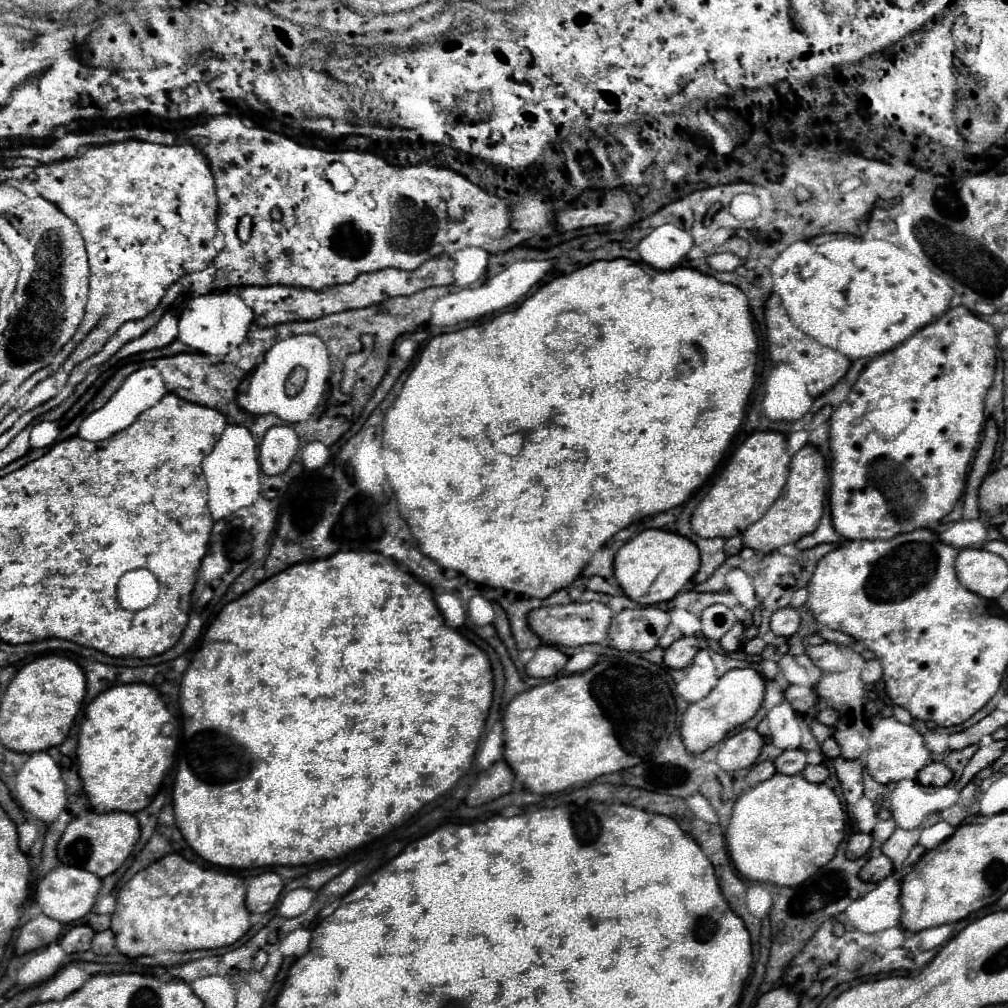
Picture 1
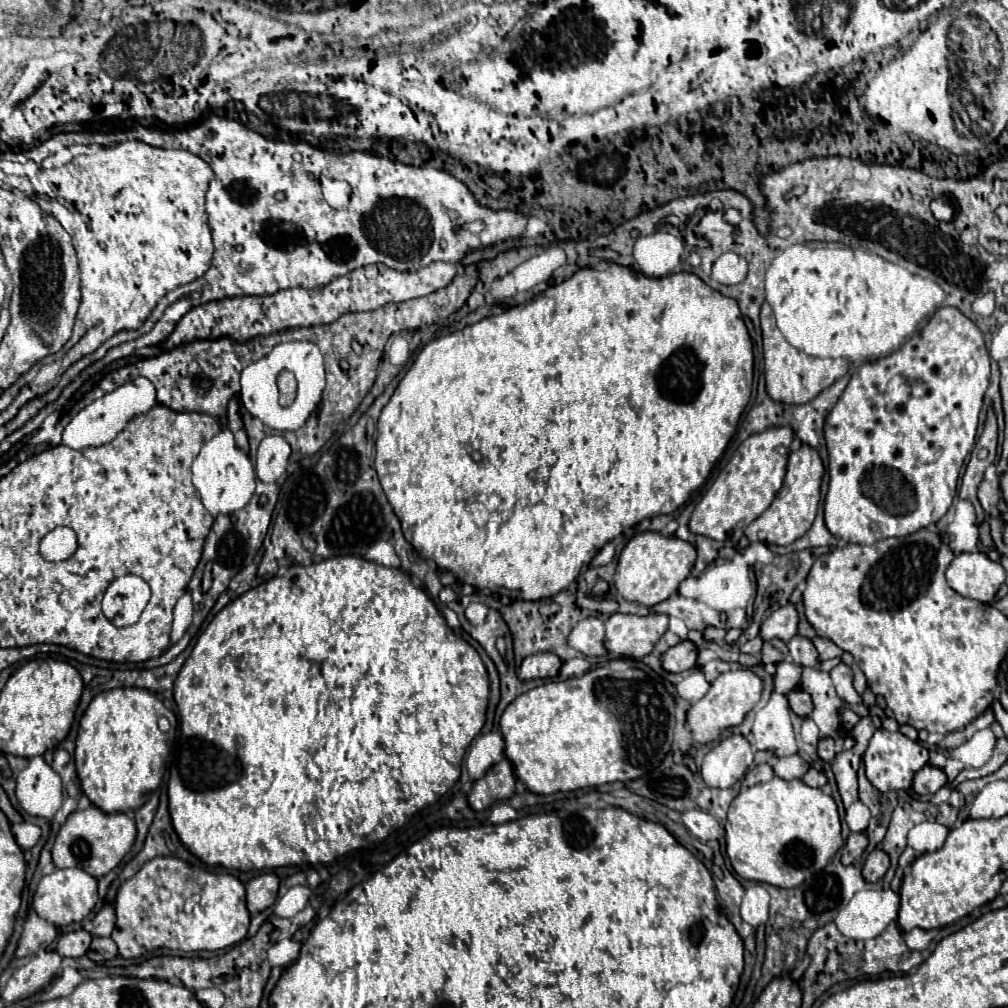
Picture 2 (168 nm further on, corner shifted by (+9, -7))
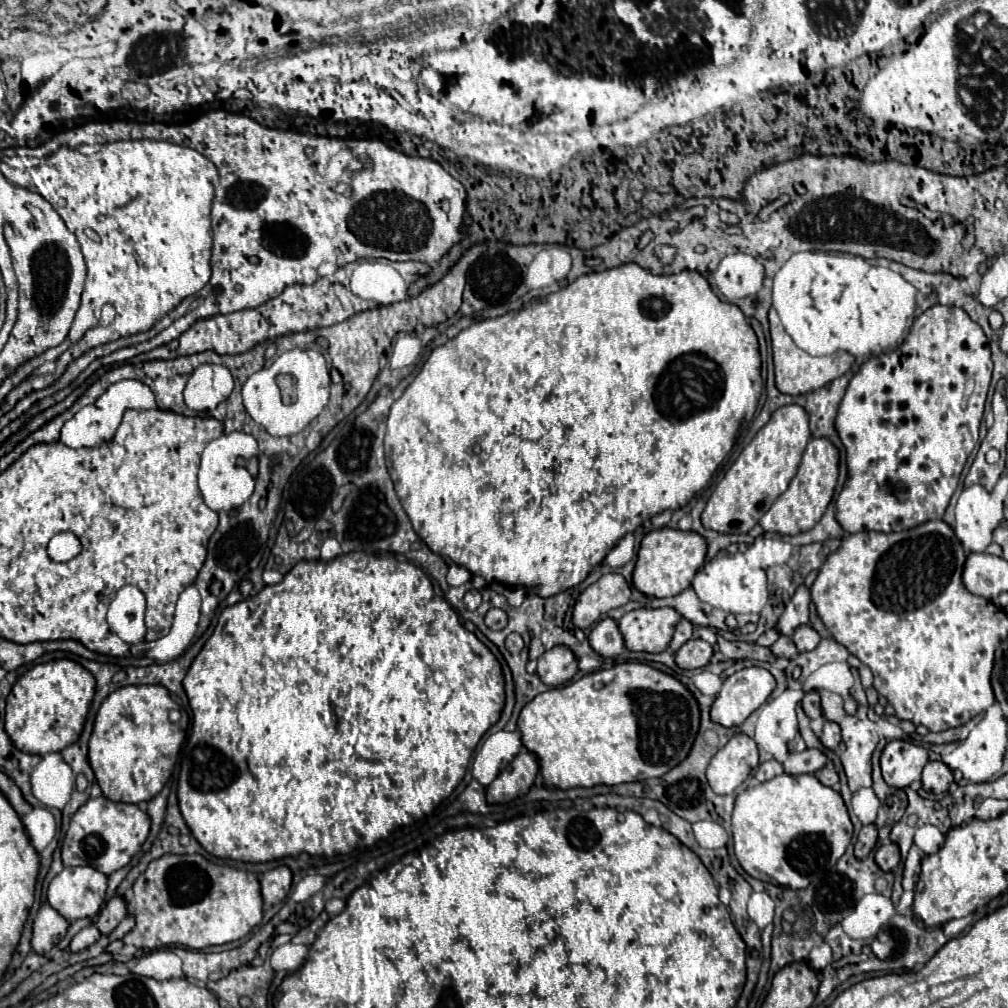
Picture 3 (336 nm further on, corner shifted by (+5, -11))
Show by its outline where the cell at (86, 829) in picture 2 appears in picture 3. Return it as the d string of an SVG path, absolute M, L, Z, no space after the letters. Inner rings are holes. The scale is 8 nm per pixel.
M97 796L87 800L71 818L71 826L65 834L61 856L65 866L95 866L103 874L113 874L115 870L127 866L131 858L141 850L151 828L151 818L137 804L113 802L107 796Z

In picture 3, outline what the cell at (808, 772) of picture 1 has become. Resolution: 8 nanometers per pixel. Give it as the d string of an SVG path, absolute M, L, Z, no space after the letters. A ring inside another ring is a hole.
M825 766L823 770L817 770L815 776L817 776L819 782L825 784L825 786L835 786L835 784L839 782L839 774L837 774L837 770L833 770L833 768L829 768L829 766Z

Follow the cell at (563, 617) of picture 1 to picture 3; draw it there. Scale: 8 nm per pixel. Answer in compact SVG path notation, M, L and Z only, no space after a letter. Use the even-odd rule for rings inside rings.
M613 618L599 620L589 634L589 642L591 642L593 650L597 654L601 654L603 658L613 658L625 650L625 642L623 642L623 636L619 630L619 622Z

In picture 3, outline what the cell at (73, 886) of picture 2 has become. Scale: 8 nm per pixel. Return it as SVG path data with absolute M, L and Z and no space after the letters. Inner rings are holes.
M67 866L47 890L49 904L69 922L95 916L105 900L107 876L91 866Z

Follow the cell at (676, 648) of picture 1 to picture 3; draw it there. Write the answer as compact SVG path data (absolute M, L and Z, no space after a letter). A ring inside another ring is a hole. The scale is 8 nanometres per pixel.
M691 638L681 646L679 652L675 652L675 662L679 668L693 670L693 668L703 668L709 664L713 656L713 646L701 638Z

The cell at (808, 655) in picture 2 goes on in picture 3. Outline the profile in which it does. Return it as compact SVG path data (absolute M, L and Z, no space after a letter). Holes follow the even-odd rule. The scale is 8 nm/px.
M809 624L799 626L799 630L795 630L795 634L793 634L793 642L797 644L799 652L813 650L819 644L819 640L821 640L821 636Z

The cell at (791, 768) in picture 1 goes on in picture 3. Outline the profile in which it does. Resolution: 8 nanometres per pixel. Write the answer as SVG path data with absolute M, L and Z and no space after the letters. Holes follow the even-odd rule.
M807 748L803 752L791 752L785 760L787 774L815 774L827 764L827 756L817 748Z

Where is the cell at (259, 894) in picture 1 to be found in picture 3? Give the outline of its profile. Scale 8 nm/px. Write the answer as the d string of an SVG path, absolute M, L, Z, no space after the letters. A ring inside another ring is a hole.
M277 866L265 872L261 876L261 892L263 892L265 906L283 902L291 890L291 880L293 880L293 874L287 866Z

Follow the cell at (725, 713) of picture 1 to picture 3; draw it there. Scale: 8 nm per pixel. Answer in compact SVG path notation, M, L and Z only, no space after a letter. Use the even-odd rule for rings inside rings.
M751 666L735 672L723 682L723 688L711 708L711 720L721 726L739 726L773 692L775 678L769 670Z

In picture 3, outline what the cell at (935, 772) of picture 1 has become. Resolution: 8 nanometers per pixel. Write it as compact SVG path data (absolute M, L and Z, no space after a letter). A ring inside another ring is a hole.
M929 762L923 770L923 788L937 796L945 794L953 784L953 770L943 762Z

